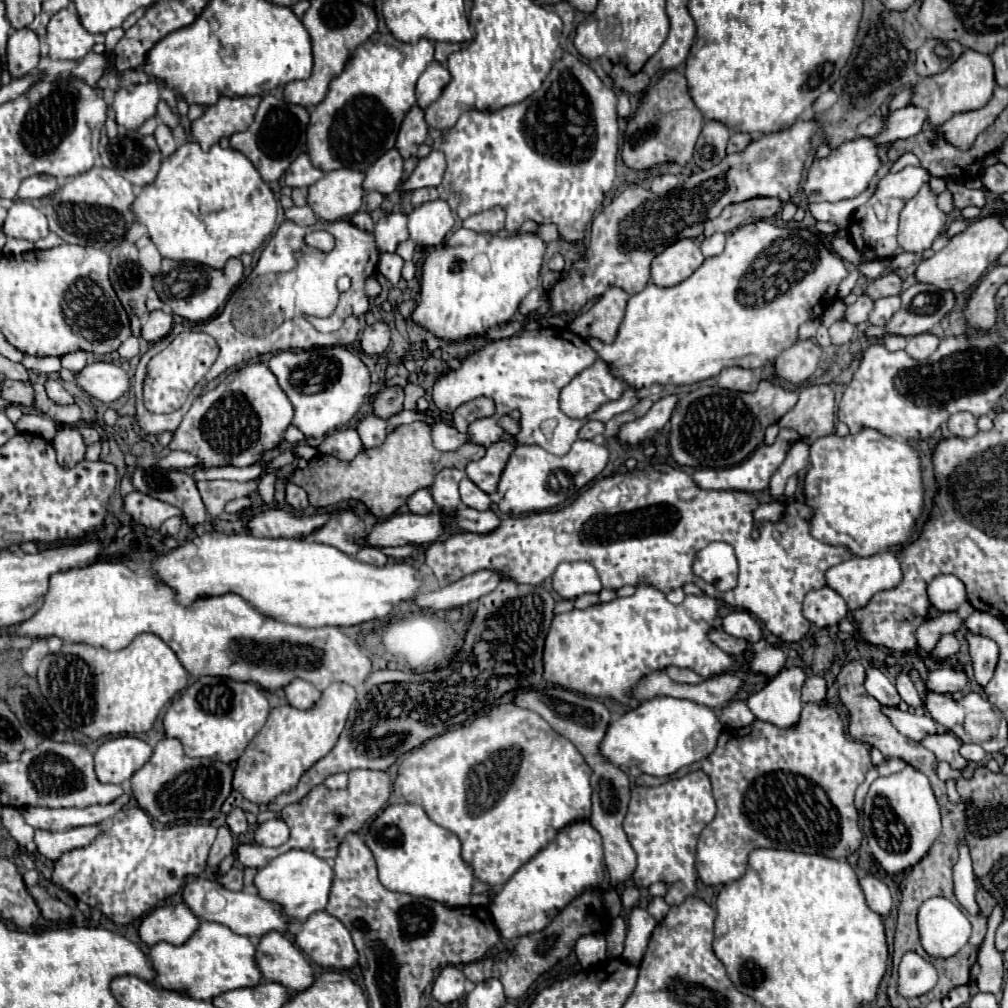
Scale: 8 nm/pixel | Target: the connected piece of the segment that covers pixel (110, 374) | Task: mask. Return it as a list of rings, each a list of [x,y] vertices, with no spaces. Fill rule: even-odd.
[[[92,363],[76,373],[76,383],[90,397],[102,403],[112,403],[130,387],[130,373],[116,363]]]

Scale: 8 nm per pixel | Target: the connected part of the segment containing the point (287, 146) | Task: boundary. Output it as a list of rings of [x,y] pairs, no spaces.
[[[264,95],[260,101],[260,107],[256,111],[254,123],[242,131],[230,137],[230,147],[244,153],[252,165],[258,169],[262,179],[266,183],[278,181],[282,173],[290,167],[290,163],[304,153],[306,149],[306,125],[308,125],[308,111],[300,105],[286,103],[282,99],[276,99],[274,95]]]

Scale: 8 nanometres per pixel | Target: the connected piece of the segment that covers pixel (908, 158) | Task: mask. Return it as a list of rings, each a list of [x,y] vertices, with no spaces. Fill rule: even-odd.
[[[904,153],[894,165],[892,165],[892,169],[890,171],[902,171],[906,165],[920,165],[920,161],[918,161],[918,157],[914,155],[914,153]]]

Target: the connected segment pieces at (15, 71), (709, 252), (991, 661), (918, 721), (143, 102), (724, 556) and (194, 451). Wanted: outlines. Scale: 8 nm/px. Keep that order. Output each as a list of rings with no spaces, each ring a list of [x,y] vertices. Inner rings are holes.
[[[16,29],[8,39],[8,71],[12,79],[36,69],[40,60],[40,40],[32,29]]]
[[[714,233],[712,237],[706,237],[702,241],[702,255],[704,257],[720,255],[722,249],[724,249],[724,233]]]
[[[966,629],[964,633],[966,641],[968,641],[968,651],[972,657],[972,667],[974,667],[974,679],[980,687],[986,687],[990,677],[994,675],[994,665],[1000,657],[998,645],[996,641],[992,641],[986,635],[978,635]]]
[[[882,705],[882,713],[888,715],[892,725],[906,737],[920,741],[924,735],[936,733],[936,721],[930,715],[912,715],[908,711],[902,711],[900,707],[888,707]]]
[[[156,81],[136,83],[120,89],[112,101],[116,123],[126,129],[138,129],[146,119],[156,115],[158,101],[160,89]]]
[[[710,543],[702,551],[698,551],[694,559],[694,573],[720,591],[732,589],[738,577],[734,549],[726,543]]]
[[[252,363],[228,373],[216,389],[202,393],[184,415],[168,447],[198,457],[200,463],[196,469],[226,465],[248,467],[262,459],[262,451],[270,451],[280,445],[292,417],[294,409],[286,393],[278,389],[276,377],[270,373],[268,365]]]

